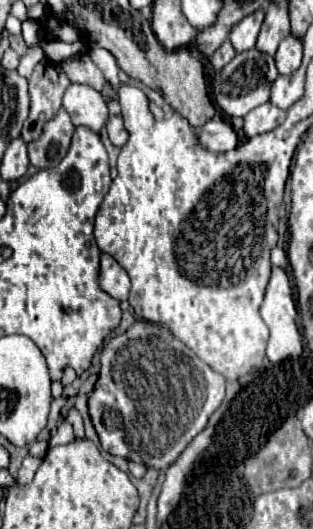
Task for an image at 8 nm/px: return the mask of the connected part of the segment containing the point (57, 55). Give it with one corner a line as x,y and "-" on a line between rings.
42,41
42,47
48,55
48,59
60,63
64,61
66,57
74,57
78,55
80,51
84,51
84,43
82,41
76,41
76,43
60,43
60,41

